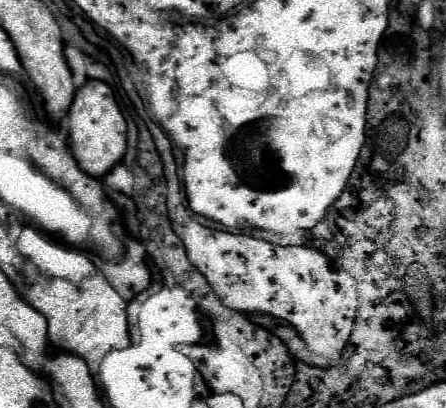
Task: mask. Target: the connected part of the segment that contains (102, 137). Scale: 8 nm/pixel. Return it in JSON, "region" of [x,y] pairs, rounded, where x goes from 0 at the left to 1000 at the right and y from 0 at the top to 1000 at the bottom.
{"region":[[[195,196],[195,206],[173,221],[168,245],[150,279],[150,309],[155,309],[164,387],[173,392],[177,412],[191,426],[209,436],[231,436],[240,422],[258,412],[258,402],[276,392],[276,377],[285,368],[285,353],[280,353],[285,309],[253,240],[253,221],[235,201]]]}

